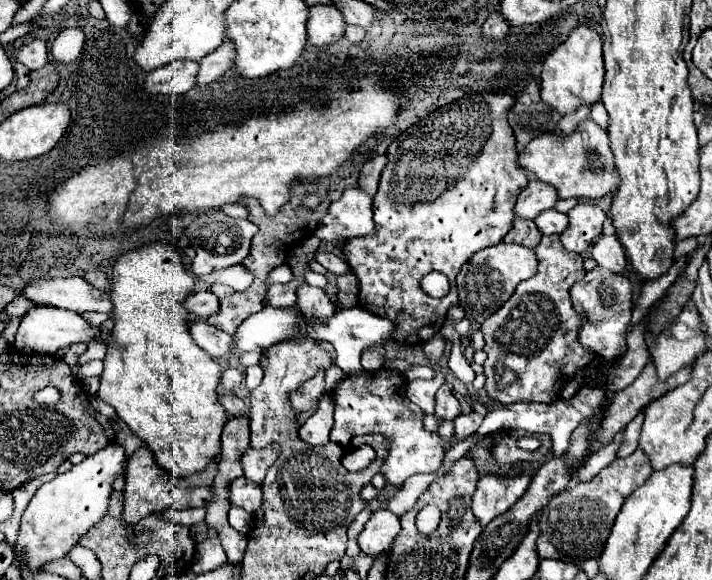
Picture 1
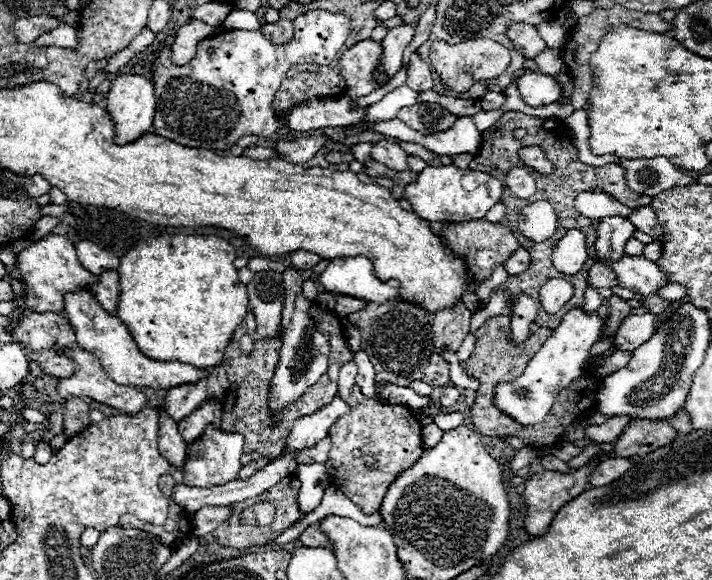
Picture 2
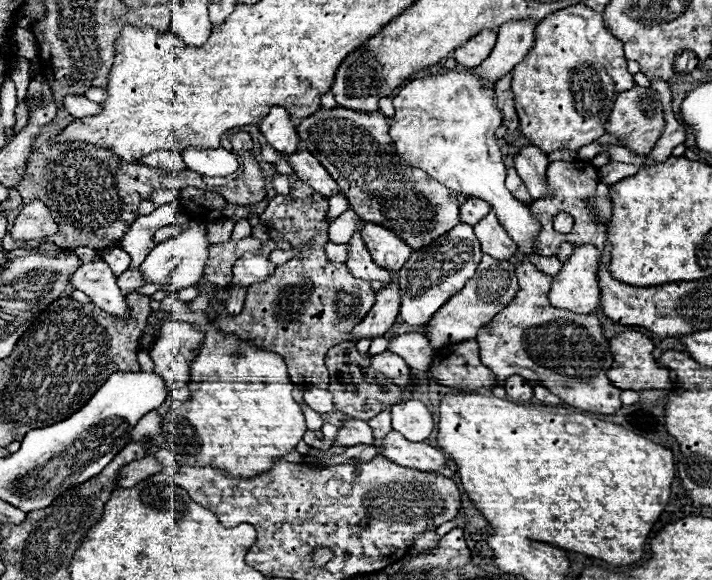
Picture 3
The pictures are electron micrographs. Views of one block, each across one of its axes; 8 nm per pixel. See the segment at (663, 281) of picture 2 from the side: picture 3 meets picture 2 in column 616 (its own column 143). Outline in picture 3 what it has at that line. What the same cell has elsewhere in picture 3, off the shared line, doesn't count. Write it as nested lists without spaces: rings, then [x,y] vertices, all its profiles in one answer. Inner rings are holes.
[[[192,224],[188,230],[184,230],[180,236],[162,242],[150,250],[146,260],[140,266],[140,272],[146,280],[146,284],[160,284],[160,286],[174,286],[174,288],[188,288],[198,284],[202,278],[204,266],[208,258],[208,240],[206,240],[206,226],[204,224]]]

